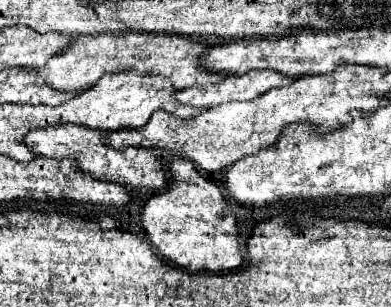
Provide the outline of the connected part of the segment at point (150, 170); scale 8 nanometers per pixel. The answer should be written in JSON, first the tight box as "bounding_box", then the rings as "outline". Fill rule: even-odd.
{"bounding_box":[24,124,166,190],"outline":[[[58,124],[58,126],[46,126],[36,128],[28,136],[24,136],[24,144],[32,148],[34,154],[42,156],[66,156],[76,162],[78,168],[86,170],[86,174],[92,174],[96,180],[104,182],[116,182],[126,184],[130,188],[148,188],[148,190],[164,190],[166,172],[160,168],[158,158],[152,150],[144,148],[128,148],[126,152],[116,152],[112,146],[104,144],[104,132],[92,130],[86,126],[76,124]]]}

